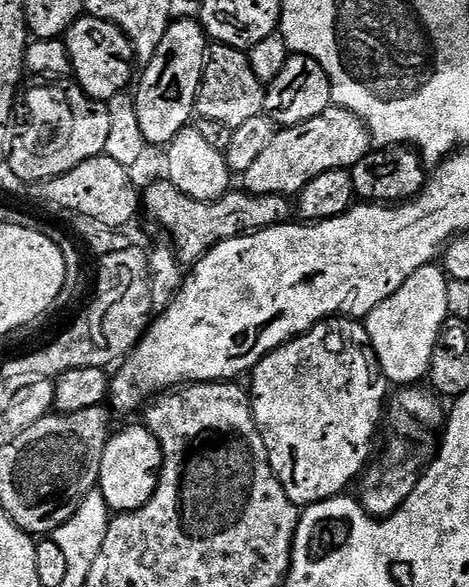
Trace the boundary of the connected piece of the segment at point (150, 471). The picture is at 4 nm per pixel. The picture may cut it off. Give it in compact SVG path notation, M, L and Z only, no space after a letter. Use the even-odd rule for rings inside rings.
M140 424L134 425L133 428L124 428L121 432L113 431L108 437L100 459L98 491L109 509L116 514L137 512L150 502L150 498L160 485L160 471L164 465L160 439L152 433L151 428Z

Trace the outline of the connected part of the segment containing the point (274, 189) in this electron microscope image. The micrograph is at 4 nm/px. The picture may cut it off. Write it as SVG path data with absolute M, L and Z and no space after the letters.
M330 106L322 114L293 128L281 127L276 137L258 154L254 166L242 173L243 191L253 196L286 196L299 194L318 174L351 170L373 147L372 137L363 120L342 106Z

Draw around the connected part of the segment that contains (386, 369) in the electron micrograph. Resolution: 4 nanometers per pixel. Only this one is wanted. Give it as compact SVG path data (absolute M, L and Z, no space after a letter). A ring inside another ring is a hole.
M435 263L422 266L422 270L414 270L414 274L410 274L410 278L406 278L406 282L402 282L402 286L398 286L398 290L394 290L394 294L390 294L390 298L386 298L386 302L374 306L374 310L369 312L363 321L363 326L368 331L368 337L376 355L379 371L382 376L384 372L385 378L383 377L383 379L389 385L392 383L396 384L395 386L416 386L427 377L428 367L434 354L434 346L444 328L445 320L449 319L448 303L446 302L448 282L449 277L443 267L437 266Z

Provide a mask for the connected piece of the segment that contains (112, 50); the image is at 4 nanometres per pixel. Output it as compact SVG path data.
M81 15L75 20L66 33L66 43L70 62L72 63L71 75L76 76L75 83L91 100L112 102L112 99L134 80L132 64L134 53L128 35L117 24L103 20L97 16Z

